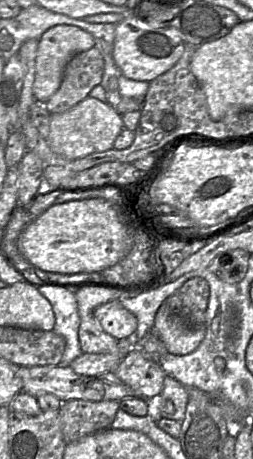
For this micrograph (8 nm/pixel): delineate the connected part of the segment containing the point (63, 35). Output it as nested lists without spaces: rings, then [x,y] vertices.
[[[56,25],[46,30],[38,40],[35,59],[33,94],[36,101],[46,103],[61,85],[64,69],[77,54],[95,46],[93,36],[83,29],[72,25]]]

